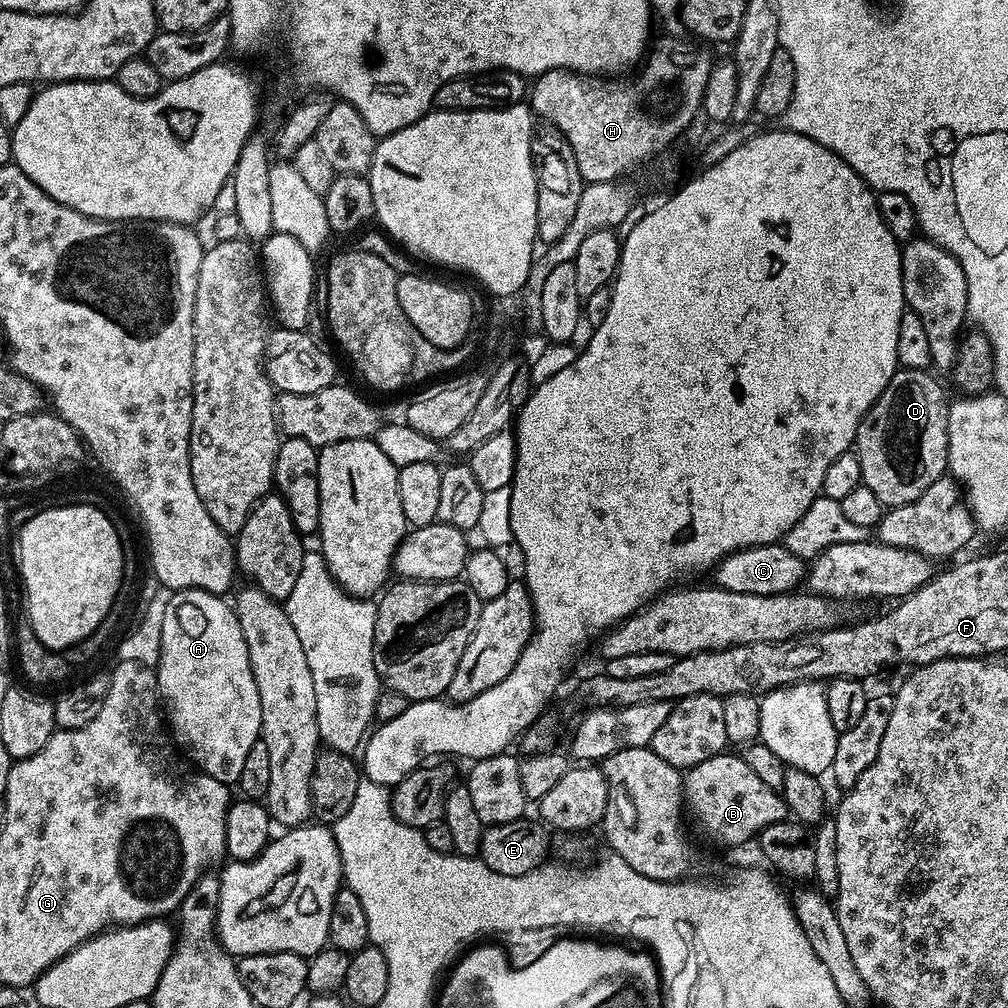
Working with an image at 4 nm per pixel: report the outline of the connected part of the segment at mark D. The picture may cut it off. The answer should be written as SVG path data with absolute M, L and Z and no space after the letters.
M900 368L856 431L854 451L862 466L862 482L888 508L915 502L930 482L948 472L949 401L930 373L922 368Z

